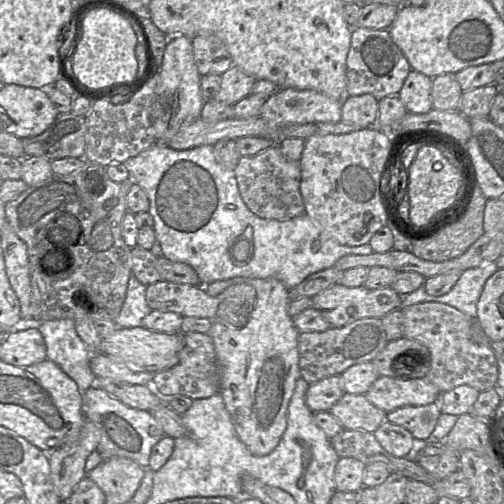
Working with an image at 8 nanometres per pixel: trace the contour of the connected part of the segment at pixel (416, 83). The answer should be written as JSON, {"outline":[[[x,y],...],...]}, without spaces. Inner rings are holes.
{"outline":[[[411,69],[397,96],[408,112],[423,114],[432,109],[431,87],[432,78]]]}

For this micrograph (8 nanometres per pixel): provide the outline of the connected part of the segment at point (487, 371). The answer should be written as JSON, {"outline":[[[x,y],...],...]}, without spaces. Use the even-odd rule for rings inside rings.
{"outline":[[[421,302],[402,309],[403,337],[417,340],[431,353],[430,370],[425,377],[441,392],[469,385],[485,391],[496,387],[498,363],[490,345],[479,345],[471,339],[473,318],[440,302]]]}

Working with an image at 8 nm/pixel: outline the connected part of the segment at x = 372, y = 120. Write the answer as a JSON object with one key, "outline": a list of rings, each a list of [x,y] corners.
{"outline":[[[371,94],[346,96],[342,100],[341,120],[359,128],[376,125],[378,100]]]}

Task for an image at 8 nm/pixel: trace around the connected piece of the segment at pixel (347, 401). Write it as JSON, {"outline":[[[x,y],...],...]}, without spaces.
{"outline":[[[344,393],[329,412],[346,430],[373,433],[384,421],[387,413],[373,405],[364,394]]]}

